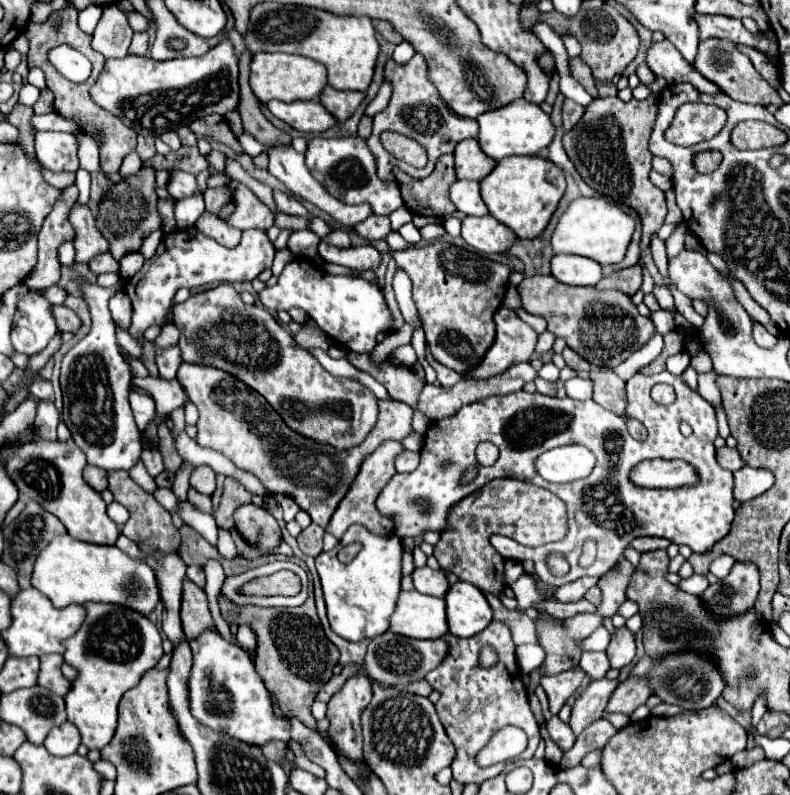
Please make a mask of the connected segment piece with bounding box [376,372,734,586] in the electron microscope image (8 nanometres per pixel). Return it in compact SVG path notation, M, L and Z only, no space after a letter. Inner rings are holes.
M662 372L662 374L654 374L654 376L644 376L644 374L634 374L628 380L628 406L626 406L626 414L624 416L616 416L614 412L602 408L600 404L592 404L592 402L580 402L580 400L572 400L572 398L550 398L544 394L528 394L528 392L512 392L506 396L492 396L486 398L482 402L474 402L468 406L462 406L454 416L444 418L444 420L436 420L428 426L428 432L424 436L424 446L420 450L420 466L410 472L410 474L396 474L380 492L376 506L380 512L384 512L386 516L394 516L396 520L396 536L406 538L406 536L420 536L424 530L444 530L446 528L446 512L450 506L454 506L458 500L462 500L464 496L472 494L474 490L478 490L480 486L484 486L486 482L490 482L492 478L502 478L502 476L510 476L510 478L518 478L518 480L534 480L536 478L536 470L534 470L534 460L536 456L540 456L542 452L560 446L560 444L584 444L594 456L596 456L596 466L592 470L592 474L584 480L576 480L576 482L568 482L568 484L550 484L550 482L540 482L540 486L548 488L550 492L554 492L558 498L562 498L568 506L568 536L560 542L552 542L546 546L538 546L538 548L528 548L522 546L510 538L504 536L492 536L492 546L508 560L516 560L516 562L524 562L524 560L532 560L534 562L534 572L536 576L548 584L548 586L562 586L568 582L574 582L582 576L604 576L614 564L616 560L622 556L624 548L636 538L636 536L660 536L660 538L668 538L670 542L676 544L686 544L690 546L694 552L704 554L708 550L714 548L714 544L718 540L722 540L728 532L730 532L730 524L734 518L734 498L732 498L732 472L724 470L718 466L716 458L714 458L714 440L718 436L718 426L716 426L716 412L712 408L712 404L708 404L696 390L688 388L686 382L682 380L682 376L672 376L670 372ZM664 382L670 384L676 390L676 400L668 406L662 406L658 402L652 400L650 390L654 384ZM628 418L636 418L640 422L644 422L644 426L648 426L648 440L646 442L636 442L626 428L626 420ZM686 422L692 426L692 438L684 438L680 434L680 424ZM480 442L492 442L498 446L500 456L496 460L494 466L484 468L476 462L474 450ZM652 458L682 458L686 462L690 462L698 474L700 474L700 482L694 486L684 486L684 488L674 488L674 490L662 490L662 488L642 488L636 486L630 480L630 472L632 468L636 468L636 464L640 464L642 460L652 460ZM474 466L476 468L476 478L470 482L464 482L464 472L466 468ZM586 538L594 538L598 542L598 556L596 562L588 568L582 568L578 564L580 552L582 552L582 544ZM548 552L564 552L564 556L570 562L570 572L568 576L556 578L548 572L544 558Z

